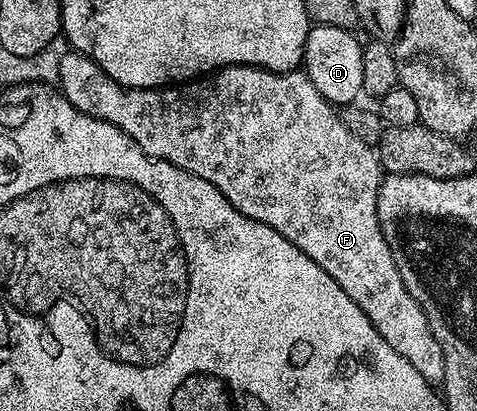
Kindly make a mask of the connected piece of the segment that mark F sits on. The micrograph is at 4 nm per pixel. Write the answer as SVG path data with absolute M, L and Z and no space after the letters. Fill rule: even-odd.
M71 50L65 52L65 56L56 64L56 76L60 79L58 81L60 92L70 102L70 106L82 110L82 114L90 114L90 118L108 120L114 126L118 126L118 130L130 134L130 138L134 138L134 142L138 142L138 146L142 146L142 150L146 154L170 162L190 174L198 174L198 178L206 178L206 182L210 182L210 186L214 186L242 214L246 214L266 226L276 228L278 234L282 234L282 238L294 242L294 246L298 246L298 250L302 250L302 254L306 254L306 258L314 258L314 262L318 262L318 266L322 266L322 270L326 270L326 274L330 274L330 278L334 278L334 282L338 282L338 286L342 286L342 290L346 290L346 294L350 294L350 298L354 298L358 310L362 310L362 314L366 314L366 318L370 318L374 330L378 330L378 334L382 334L382 338L386 338L386 342L390 342L390 346L394 346L394 350L398 350L398 354L402 354L402 358L406 358L406 362L410 362L414 366L414 370L418 370L418 374L422 374L422 378L426 378L428 384L443 385L446 374L446 358L442 354L442 346L438 346L438 338L434 338L422 306L418 306L418 302L414 302L414 294L410 294L410 290L406 290L406 286L402 282L402 274L398 274L398 266L394 266L394 254L390 254L390 246L386 246L386 238L382 234L382 226L378 222L376 207L378 206L382 169L377 149L347 129L341 113L326 98L322 98L322 94L318 94L318 90L314 90L314 82L310 82L310 78L305 72L302 70L271 72L265 68L251 68L245 64L234 64L231 68L222 68L218 72L175 86L127 88L114 82L114 78L110 78L106 74L106 70L102 70L102 66L98 66L90 57Z

